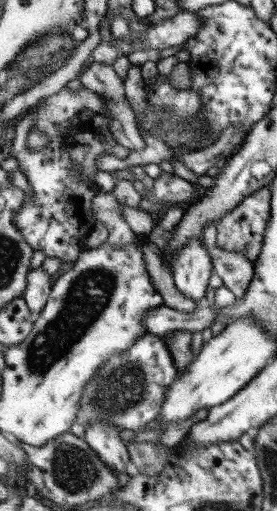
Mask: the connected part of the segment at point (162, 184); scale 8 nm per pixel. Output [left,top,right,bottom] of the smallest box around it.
[141,172,205,213]

